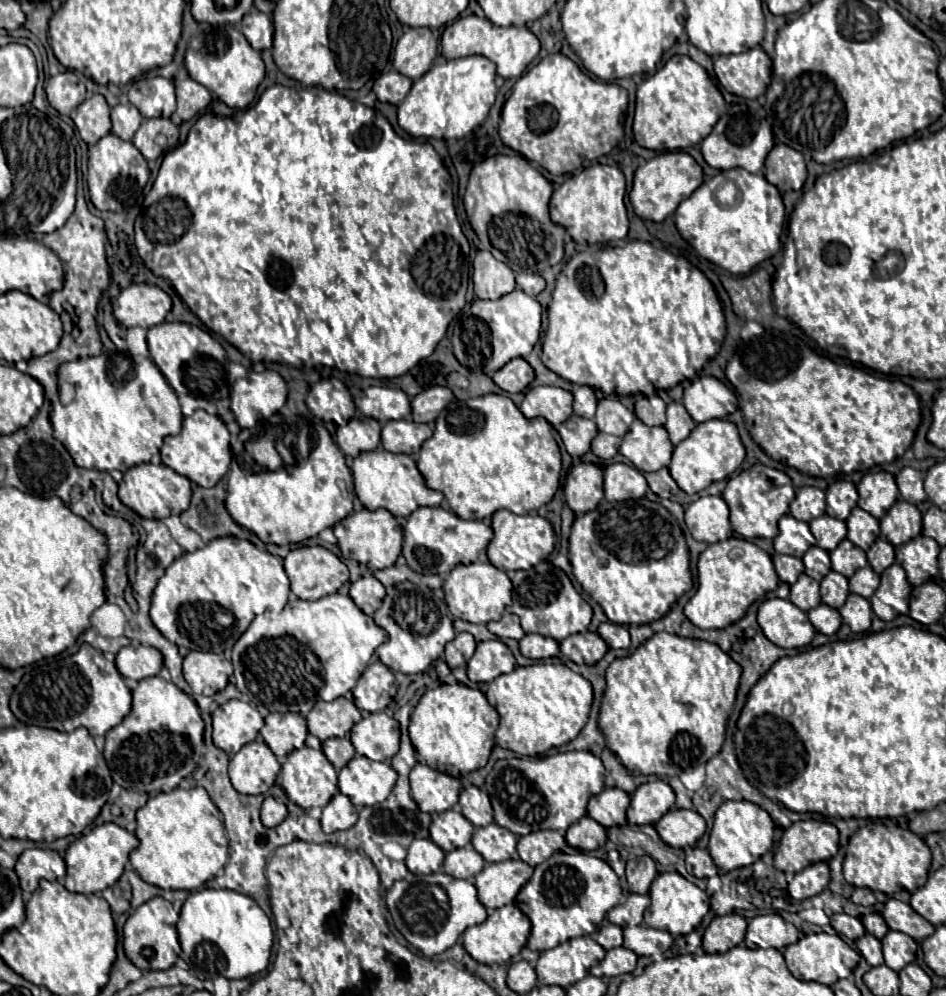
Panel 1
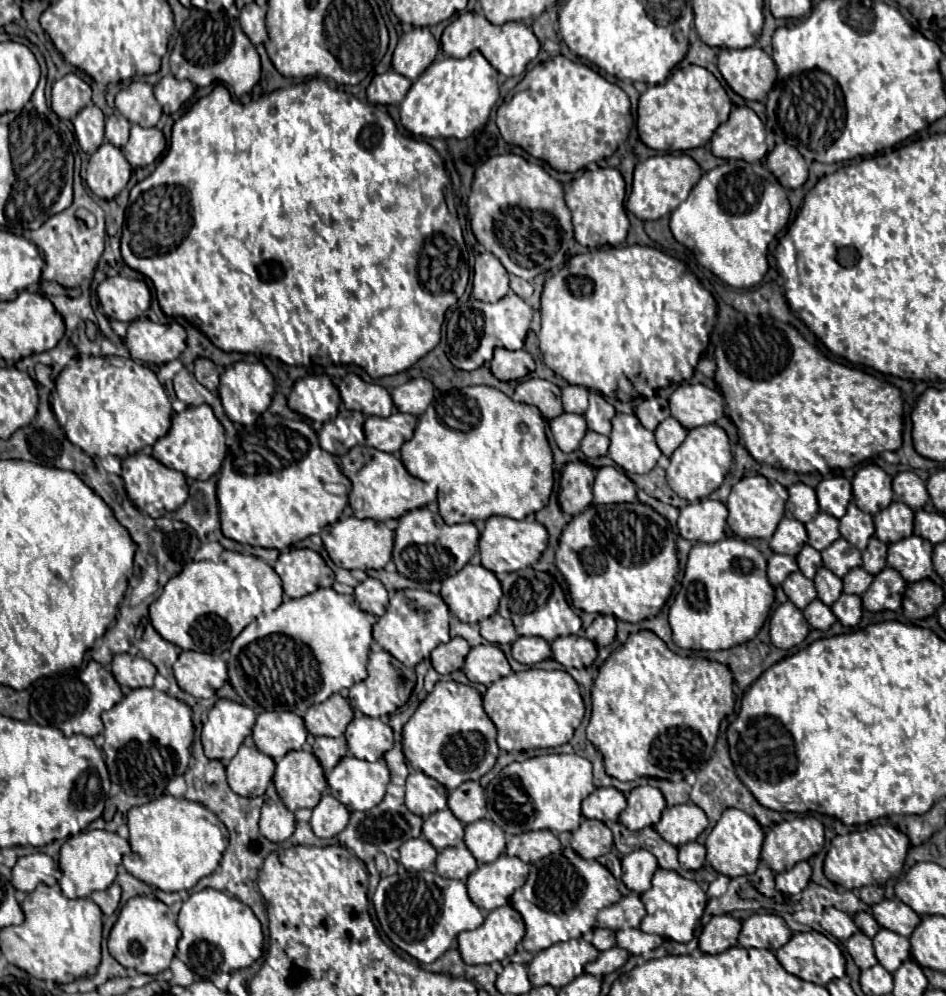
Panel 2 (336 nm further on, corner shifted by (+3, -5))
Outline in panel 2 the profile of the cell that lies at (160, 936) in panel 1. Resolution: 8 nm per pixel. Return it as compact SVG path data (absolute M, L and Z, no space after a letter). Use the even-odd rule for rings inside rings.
M138 895L126 901L122 907L110 935L108 951L124 967L136 969L138 973L156 975L170 967L170 961L176 953L176 941L180 939L180 929L176 925L176 915L160 899Z

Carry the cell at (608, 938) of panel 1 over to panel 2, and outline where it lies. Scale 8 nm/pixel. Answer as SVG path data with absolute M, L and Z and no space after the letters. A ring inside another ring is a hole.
M594 929L594 939L592 939L592 945L598 949L598 951L606 951L610 947L616 945L616 937L614 937L614 931L610 929Z

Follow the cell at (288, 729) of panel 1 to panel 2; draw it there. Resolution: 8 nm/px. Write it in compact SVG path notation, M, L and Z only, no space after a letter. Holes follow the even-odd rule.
M264 711L256 717L252 739L258 751L270 755L276 763L294 749L300 749L306 741L306 727L302 717L292 711Z

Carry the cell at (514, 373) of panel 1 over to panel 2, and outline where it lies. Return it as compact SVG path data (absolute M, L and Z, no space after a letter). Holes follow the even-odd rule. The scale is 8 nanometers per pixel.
M498 349L498 351L494 351L490 369L492 369L492 375L500 381L514 381L514 379L522 379L534 371L534 359L524 349L520 349L520 351Z

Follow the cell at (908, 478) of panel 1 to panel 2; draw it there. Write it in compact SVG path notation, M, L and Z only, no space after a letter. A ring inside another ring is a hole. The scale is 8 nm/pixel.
M902 471L894 477L894 501L902 501L912 509L924 507L928 501L928 491L924 481L912 473L912 471Z

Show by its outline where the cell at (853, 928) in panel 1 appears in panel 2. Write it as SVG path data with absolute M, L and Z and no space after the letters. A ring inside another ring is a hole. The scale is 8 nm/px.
M834 907L824 909L822 919L820 919L820 925L822 925L824 931L828 931L830 935L834 935L834 937L840 939L840 941L852 937L852 935L858 931L858 927L856 927L856 923L852 921L852 917L846 915L844 911L834 909Z

